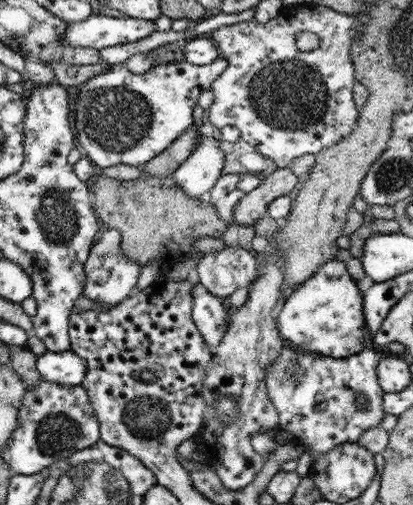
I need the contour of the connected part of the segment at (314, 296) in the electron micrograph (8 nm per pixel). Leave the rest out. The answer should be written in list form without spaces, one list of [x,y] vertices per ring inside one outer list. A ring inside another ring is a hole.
[[[336,258],[322,263],[318,271],[286,299],[275,323],[282,339],[293,347],[330,357],[350,357],[371,349],[373,343],[372,334],[366,328],[363,309],[364,295],[360,294],[358,283],[353,281],[346,263]]]

